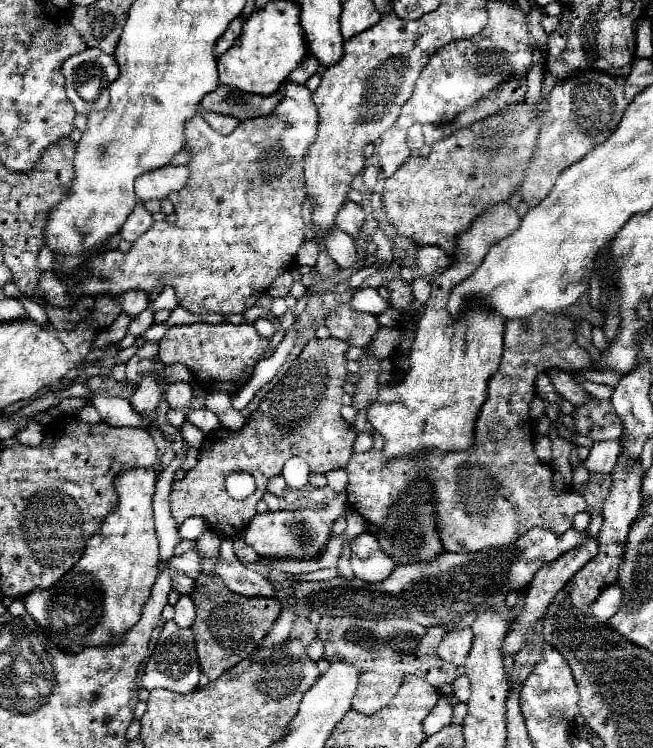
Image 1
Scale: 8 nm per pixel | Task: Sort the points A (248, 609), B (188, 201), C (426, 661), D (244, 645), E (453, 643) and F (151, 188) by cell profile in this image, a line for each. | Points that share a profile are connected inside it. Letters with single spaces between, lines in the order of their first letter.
A D
B
C
E
F

